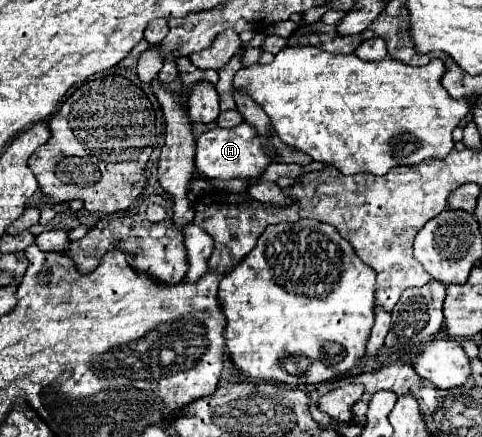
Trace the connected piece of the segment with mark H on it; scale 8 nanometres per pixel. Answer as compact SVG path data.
M246 122L224 130L224 128L212 128L204 134L200 134L200 138L196 140L196 156L194 156L194 164L196 164L196 172L206 176L206 178L218 178L218 180L234 180L234 178L258 178L266 166L272 162L266 154L264 154L264 138L256 136L256 130L252 126L248 126Z

